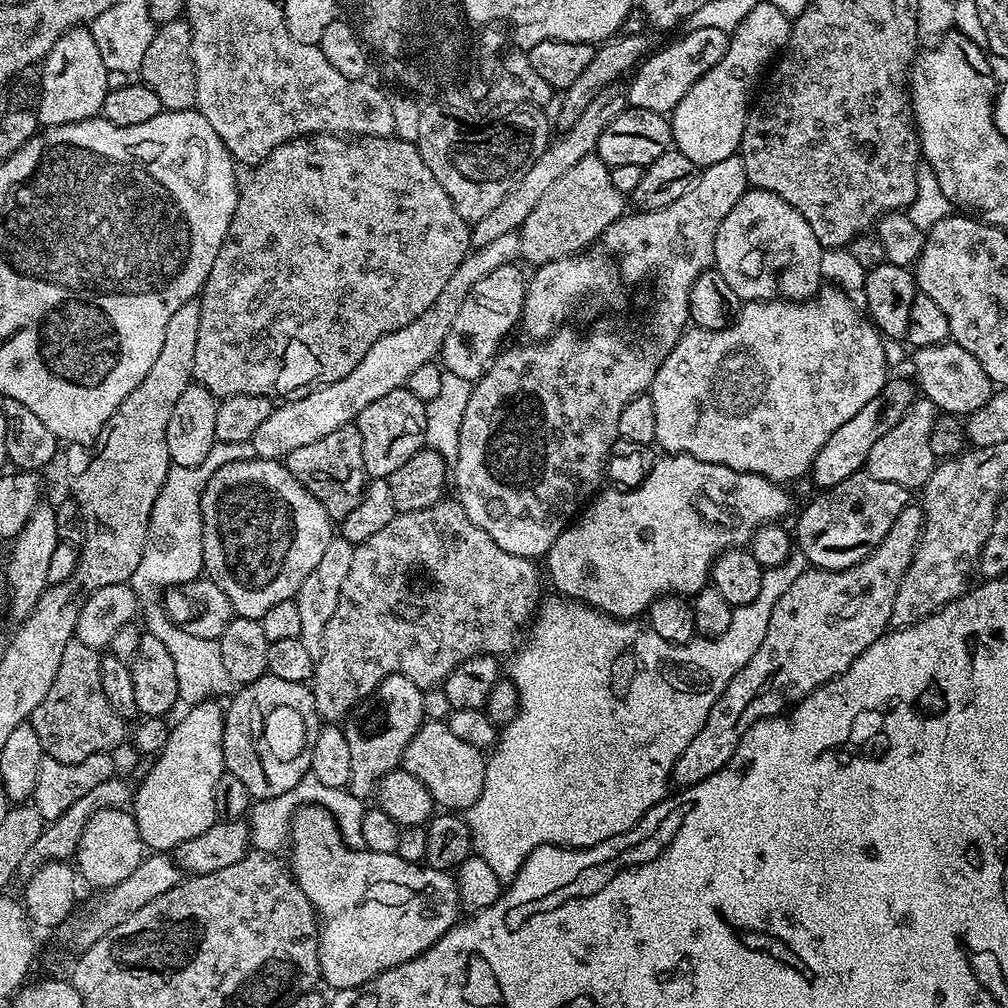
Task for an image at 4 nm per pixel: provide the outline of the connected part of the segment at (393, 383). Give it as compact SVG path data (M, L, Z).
M519 231L510 234L501 234L481 248L472 248L468 256L460 263L458 270L450 274L442 294L434 301L430 310L425 310L414 318L402 330L387 332L382 338L366 350L366 358L346 374L338 382L321 384L297 400L285 400L273 407L270 418L254 430L251 444L254 446L257 457L262 460L283 461L298 446L310 446L310 442L318 442L318 438L326 438L326 434L334 434L342 426L353 423L357 416L370 406L370 402L382 398L382 394L390 394L390 390L403 388L408 383L410 374L418 370L418 366L433 363L442 350L442 342L446 342L446 334L450 334L450 326L454 326L454 318L458 318L458 310L462 310L462 302L466 302L466 294L491 274L498 270L498 266L517 263L521 259Z

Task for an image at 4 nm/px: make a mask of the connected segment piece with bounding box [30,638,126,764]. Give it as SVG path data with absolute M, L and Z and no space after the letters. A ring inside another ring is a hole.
M74 638L66 642L58 674L54 674L54 682L46 698L34 710L30 721L34 726L34 734L38 734L38 742L42 742L45 756L73 764L82 762L82 758L90 758L90 754L111 754L118 745L125 743L126 722L114 714L106 702L106 694L102 694L100 657L101 653L97 649Z

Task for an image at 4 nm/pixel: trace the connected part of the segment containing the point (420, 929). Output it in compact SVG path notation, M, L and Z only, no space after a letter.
M305 804L293 816L290 829L290 848L291 844L292 868L290 864L290 875L302 890L302 894L306 894L306 898L310 898L310 902L316 908L316 915L320 921L320 975L323 983L329 984L329 989L357 988L365 984L370 978L374 978L379 972L390 970L402 962L410 962L418 954L425 952L431 944L438 942L438 938L442 938L442 934L446 934L461 919L462 909L458 898L458 890L456 889L456 881L449 873L439 872L425 866L423 863L402 862L402 858L398 858L396 854L374 854L367 850L351 848L343 840L340 827L336 825L336 819L324 808L319 808L317 804Z

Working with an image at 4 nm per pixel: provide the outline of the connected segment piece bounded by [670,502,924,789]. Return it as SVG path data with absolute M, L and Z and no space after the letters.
M909 502L902 510L902 514L898 514L898 518L894 518L894 526L890 526L890 534L886 534L886 538L882 538L882 542L862 562L858 562L849 568L834 570L833 572L825 568L808 566L805 567L805 572L800 572L793 580L791 577L787 581L782 598L778 598L778 602L774 602L774 610L770 614L770 626L766 626L766 638L762 638L762 646L758 646L757 652L754 653L754 658L750 658L750 662L746 662L746 666L742 666L742 670L738 670L738 674L734 674L734 678L730 678L730 682L726 686L726 690L722 690L718 702L714 702L710 714L706 714L706 722L702 726L702 730L698 734L694 734L690 746L686 746L686 750L682 750L682 754L674 762L670 777L673 785L680 784L676 786L679 786L681 789L691 788L693 784L710 778L710 774L722 770L722 766L726 766L730 762L730 758L734 758L734 750L738 750L738 742L742 742L746 730L750 730L750 726L754 726L754 722L787 712L793 704L797 704L802 698L806 698L814 690L818 690L818 686L830 682L835 676L841 676L852 665L854 658L858 658L858 654L862 654L862 650L866 650L879 636L883 636L885 632L889 631L890 610L894 610L894 594L898 594L898 586L910 566L922 529L924 529L924 509L919 503Z

